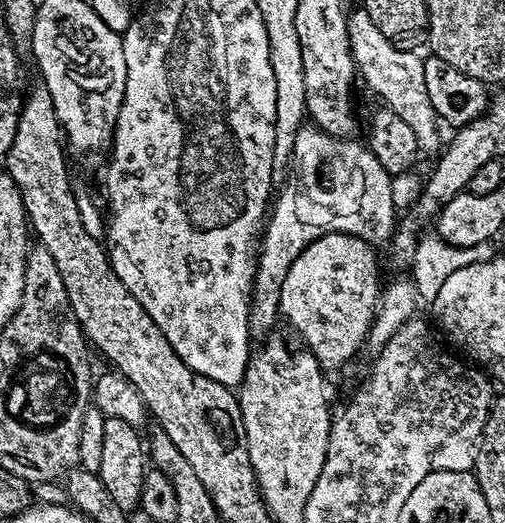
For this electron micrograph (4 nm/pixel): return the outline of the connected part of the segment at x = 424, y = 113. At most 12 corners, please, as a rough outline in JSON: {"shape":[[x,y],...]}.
{"shape":[[348,16],[351,55],[422,151],[439,142],[424,57]]}

